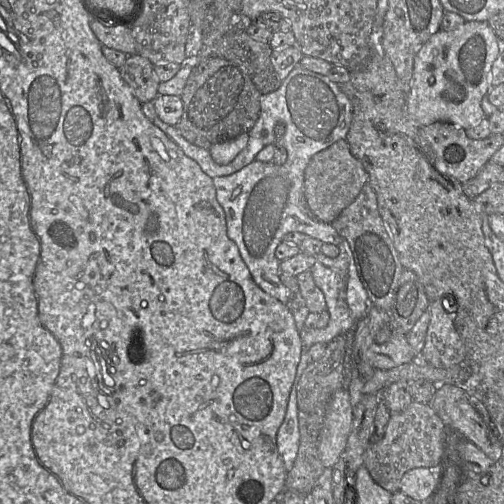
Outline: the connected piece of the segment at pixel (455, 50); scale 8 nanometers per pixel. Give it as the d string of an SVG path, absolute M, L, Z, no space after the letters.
M465 21L451 31L439 30L419 49L407 95L407 112L418 126L451 123L464 130L477 126L485 116L481 101L492 88L490 71L503 48L487 22Z

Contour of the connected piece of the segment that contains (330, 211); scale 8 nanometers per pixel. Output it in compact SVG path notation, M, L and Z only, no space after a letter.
M338 140L316 153L305 169L304 194L307 205L315 218L331 224L353 202L368 179L368 173L351 154L346 140Z

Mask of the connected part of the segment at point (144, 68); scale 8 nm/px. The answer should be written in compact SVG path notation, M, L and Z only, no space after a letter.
M140 54L127 55L125 63L118 69L141 104L152 101L159 95L160 80L154 65L146 57Z

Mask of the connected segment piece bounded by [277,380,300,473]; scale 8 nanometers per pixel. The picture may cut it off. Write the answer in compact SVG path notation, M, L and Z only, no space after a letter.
M294 380L291 389L286 415L282 425L277 432L277 448L287 470L293 468L300 441L297 411L297 384L299 380Z

